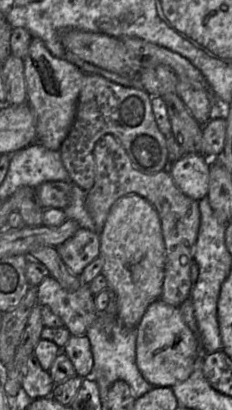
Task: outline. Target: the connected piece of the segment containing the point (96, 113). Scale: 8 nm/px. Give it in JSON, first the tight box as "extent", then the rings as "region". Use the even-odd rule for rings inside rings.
{"extent":[60,74,169,192],"region":[[[85,74],[77,102],[77,110],[72,127],[61,144],[60,156],[72,181],[82,188],[85,192],[92,188],[95,178],[95,157],[94,148],[98,140],[106,135],[113,135],[128,154],[135,169],[153,174],[166,170],[169,163],[166,138],[159,130],[153,110],[152,96],[143,88],[127,87],[116,82],[112,82],[99,74]]]}

